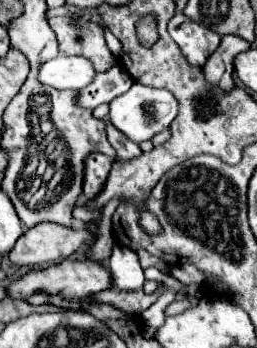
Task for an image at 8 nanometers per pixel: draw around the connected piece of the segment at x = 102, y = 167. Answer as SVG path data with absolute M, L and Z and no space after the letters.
M91 153L87 157L87 163L85 163L85 177L83 177L83 193L87 199L93 199L95 193L101 191L109 171L111 171L111 165L113 165L113 159L109 155L103 155L103 153Z

